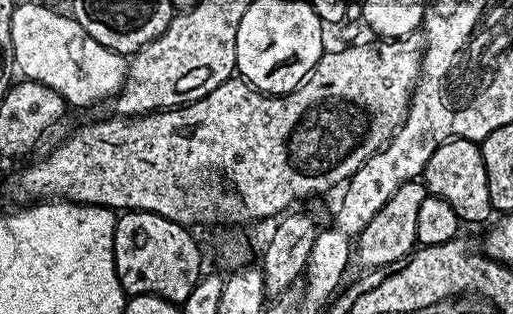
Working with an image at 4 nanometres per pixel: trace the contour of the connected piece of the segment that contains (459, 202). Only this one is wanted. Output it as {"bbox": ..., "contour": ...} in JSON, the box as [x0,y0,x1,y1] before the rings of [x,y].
{"bbox":[424,138,494,223],"contour":[[[453,138],[450,142],[440,144],[426,165],[424,185],[433,197],[448,200],[463,223],[491,221],[489,218],[494,205],[488,196],[488,172],[484,168],[484,156],[479,143]]]}

